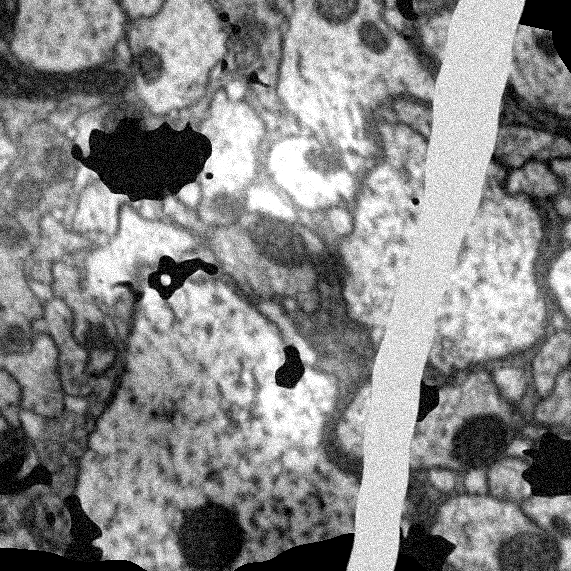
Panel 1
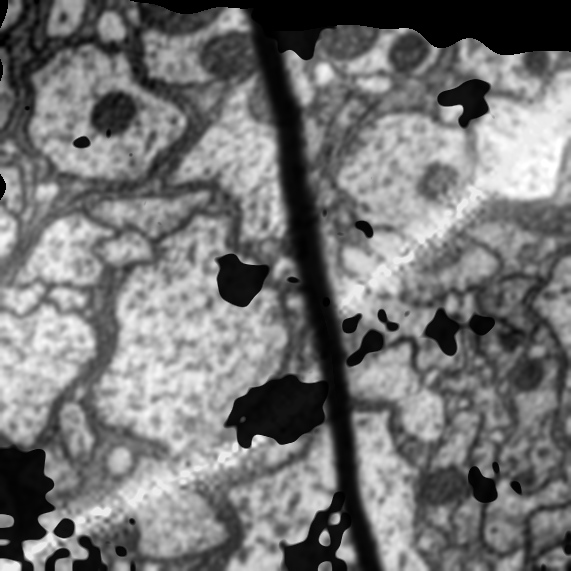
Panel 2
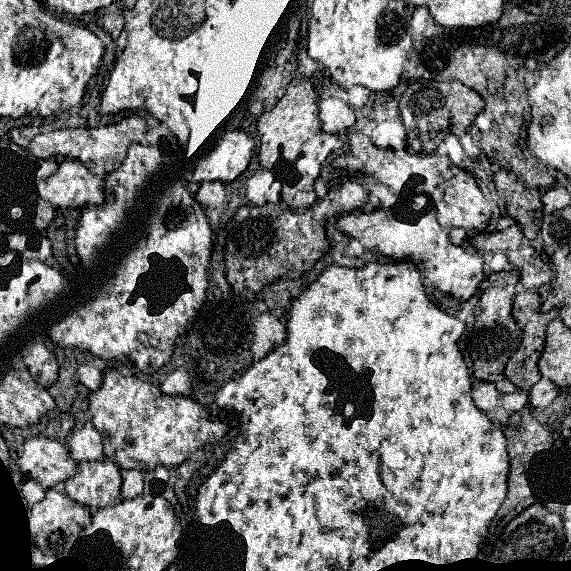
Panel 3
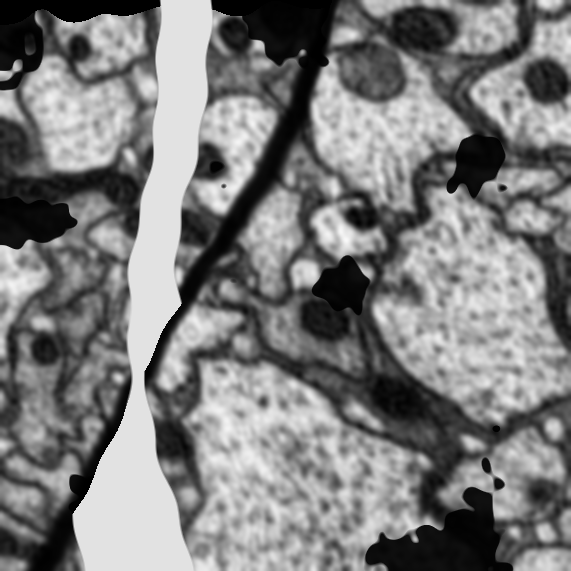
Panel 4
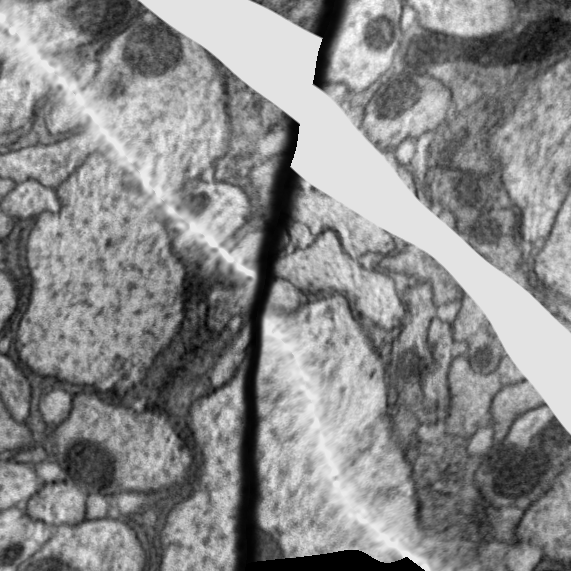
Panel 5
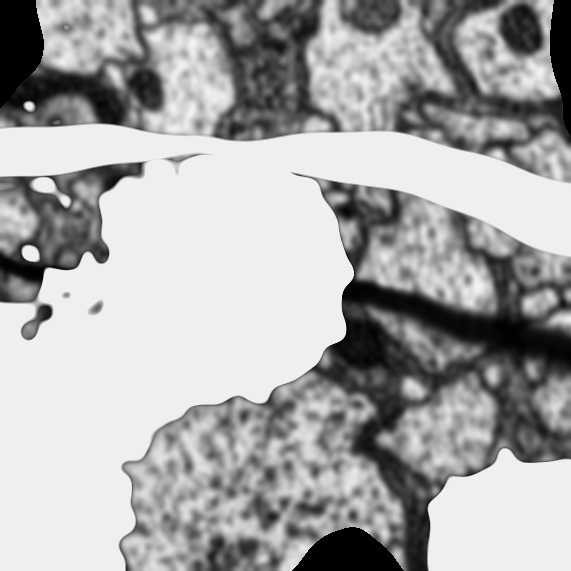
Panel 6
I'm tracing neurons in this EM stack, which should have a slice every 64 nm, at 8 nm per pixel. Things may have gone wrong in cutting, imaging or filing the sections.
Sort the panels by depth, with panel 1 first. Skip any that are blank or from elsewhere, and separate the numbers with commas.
1, 5, 2, 4, 3, 6

